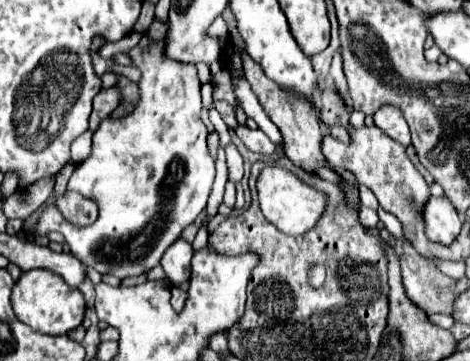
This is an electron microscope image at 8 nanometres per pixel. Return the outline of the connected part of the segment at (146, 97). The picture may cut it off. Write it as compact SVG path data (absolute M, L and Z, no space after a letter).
M148 31L144 41L128 53L134 67L140 71L140 101L134 111L120 119L108 117L92 135L92 153L86 161L78 163L66 191L76 191L96 201L98 219L90 227L76 227L64 218L54 207L40 215L38 231L46 235L48 231L58 231L64 235L72 249L72 255L84 265L94 267L98 273L116 275L118 279L142 275L160 263L164 251L180 237L182 229L190 225L198 213L206 207L212 181L214 181L214 159L206 147L206 125L200 121L200 79L194 65L180 65L180 61L168 61L164 57L164 39L150 39Z

